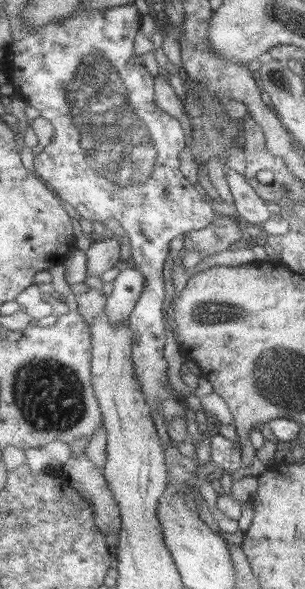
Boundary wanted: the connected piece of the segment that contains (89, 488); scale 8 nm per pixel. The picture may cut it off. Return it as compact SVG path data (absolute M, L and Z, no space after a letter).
M83 452L82 454L74 455L62 466L64 470L65 478L69 480L70 485L79 491L85 497L93 499L93 506L95 507L94 523L96 527L104 532L104 539L108 543L112 553L112 567L116 569L117 565L120 565L120 560L117 559L119 552L119 545L121 540L122 520L119 505L113 498L113 492L108 485L107 479L103 474L102 468L94 465L92 460Z

